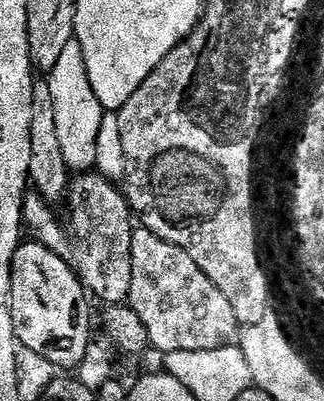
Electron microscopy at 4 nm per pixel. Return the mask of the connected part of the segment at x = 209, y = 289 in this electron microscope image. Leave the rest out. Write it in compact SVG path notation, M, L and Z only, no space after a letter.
M144 228L134 229L131 236L131 292L127 305L143 320L147 328L150 347L161 350L162 355L171 352L211 352L215 348L234 345L239 338L239 327L235 308L231 308L227 296L211 284L209 277L191 260L183 248L155 236L155 232Z

